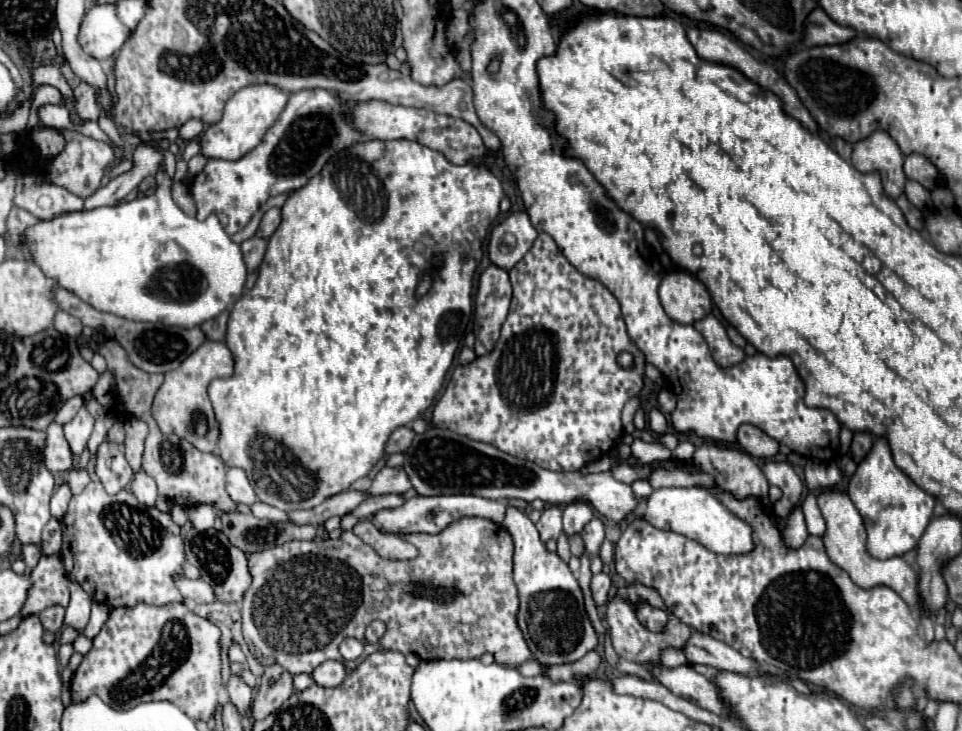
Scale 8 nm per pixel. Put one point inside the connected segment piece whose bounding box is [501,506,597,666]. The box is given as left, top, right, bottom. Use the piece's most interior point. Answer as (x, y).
(552, 617)

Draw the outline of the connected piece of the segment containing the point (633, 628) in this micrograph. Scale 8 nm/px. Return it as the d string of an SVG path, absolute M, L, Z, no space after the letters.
M627 584L627 586L621 586L617 590L617 596L607 604L607 624L609 624L609 636L611 636L611 642L613 642L613 648L615 652L625 658L625 660L631 660L631 662L637 662L637 664L647 664L647 662L657 662L659 656L661 656L661 650L665 646L675 646L675 648L683 648L683 644L687 642L687 638L691 636L691 628L685 626L683 622L679 622L675 616L669 616L669 624L667 624L667 630L665 632L649 632L637 618L635 618L635 608L631 608L627 604L627 600L633 600L633 602L639 602L639 600L647 600L651 606L655 608L665 608L663 606L663 600L659 598L659 592L657 590L651 590L651 588L645 588L643 584Z

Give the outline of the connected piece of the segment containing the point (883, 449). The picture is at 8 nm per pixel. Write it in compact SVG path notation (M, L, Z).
M877 438L871 454L867 454L867 458L857 466L857 472L849 480L847 494L863 516L867 530L867 552L871 558L879 560L903 556L913 550L923 536L935 506L935 498L895 466L885 438Z

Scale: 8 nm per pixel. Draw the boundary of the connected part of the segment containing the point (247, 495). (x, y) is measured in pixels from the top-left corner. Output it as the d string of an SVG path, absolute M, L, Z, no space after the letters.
M229 468L227 470L227 492L233 502L243 502L243 504L255 504L257 496L245 476L243 470L239 468Z

